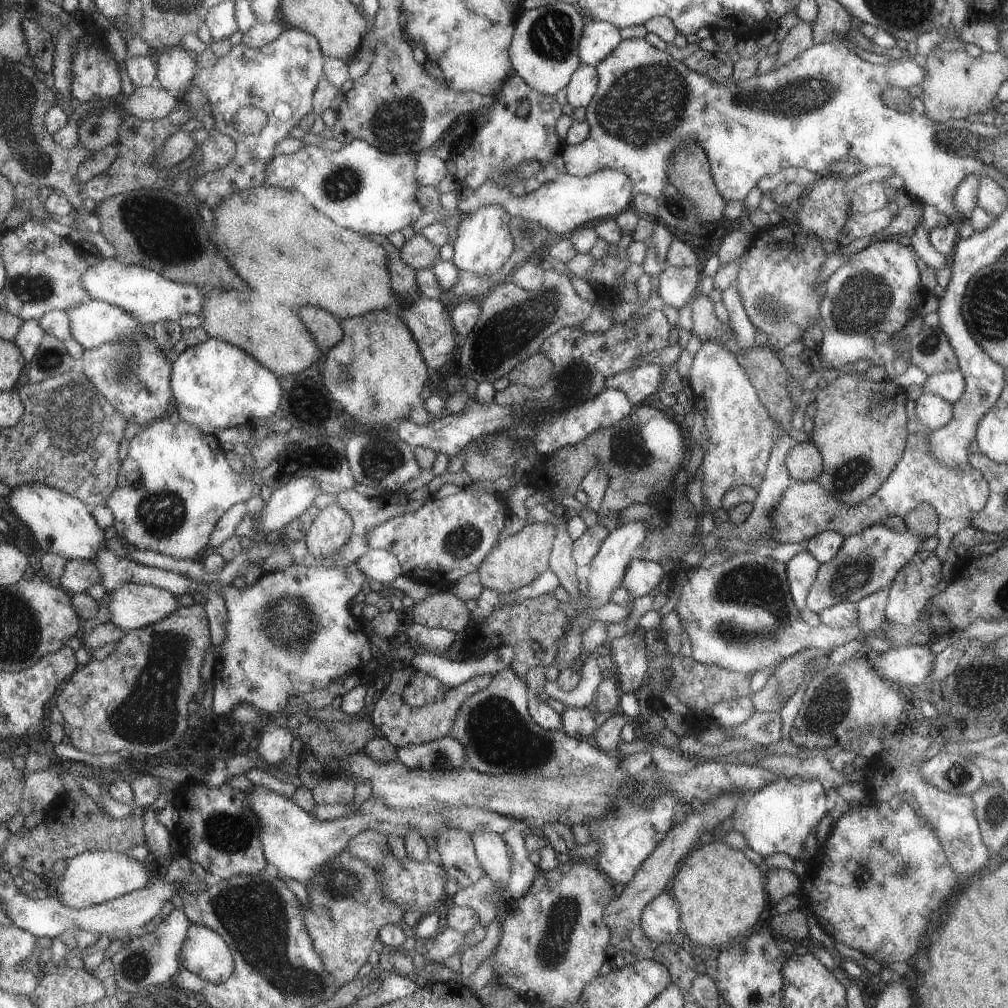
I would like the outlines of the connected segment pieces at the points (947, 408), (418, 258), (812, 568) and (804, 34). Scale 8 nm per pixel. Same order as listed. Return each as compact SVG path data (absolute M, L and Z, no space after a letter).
M926 393L915 400L915 413L919 425L933 431L949 423L952 405L936 395Z
M416 233L408 239L400 250L402 260L417 271L433 269L441 261L441 250L425 236Z
M804 550L793 556L784 566L789 595L795 604L795 611L800 612L805 608L804 601L820 563L815 561L813 555Z
M800 19L797 20L797 24L779 42L774 66L783 65L810 48L812 46L811 34L812 24Z

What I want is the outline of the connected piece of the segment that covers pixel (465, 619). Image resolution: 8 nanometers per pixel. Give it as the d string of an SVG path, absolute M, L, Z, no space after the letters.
M430 591L422 602L413 606L413 622L427 627L464 633L469 628L471 610L464 600L449 592Z

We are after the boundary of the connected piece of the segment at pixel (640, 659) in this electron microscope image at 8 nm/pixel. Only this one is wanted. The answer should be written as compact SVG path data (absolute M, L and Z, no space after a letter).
M637 630L633 636L621 636L607 641L616 669L614 677L621 693L635 694L642 686L647 663L642 633Z

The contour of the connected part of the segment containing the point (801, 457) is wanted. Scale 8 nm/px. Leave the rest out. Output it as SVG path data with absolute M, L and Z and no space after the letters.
M795 443L784 459L787 475L795 482L816 481L822 472L820 455L812 443Z

